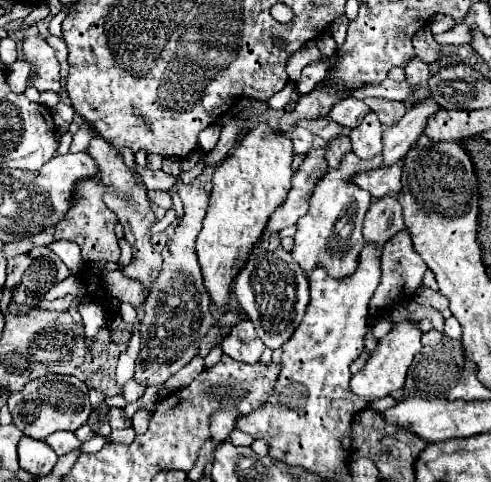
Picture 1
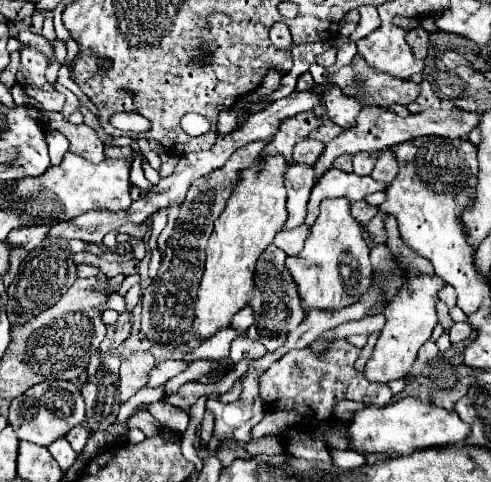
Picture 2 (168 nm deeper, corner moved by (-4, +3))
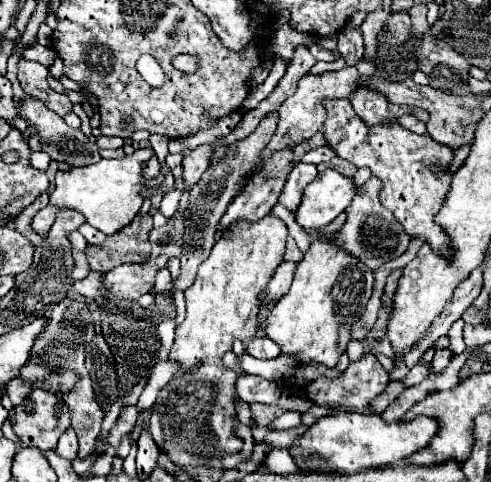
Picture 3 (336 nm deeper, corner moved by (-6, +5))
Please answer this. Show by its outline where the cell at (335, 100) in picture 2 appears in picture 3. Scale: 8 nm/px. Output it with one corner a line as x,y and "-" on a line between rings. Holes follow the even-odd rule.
346,98
340,100
326,100
326,122
324,122
324,138
328,146
340,156
342,160
352,162
356,168
370,168
376,178
382,180
380,202
388,208
404,230
410,236
424,236
426,242
446,254
450,250
446,232
434,222
436,212
442,208
446,192
450,190
452,176
446,176
446,168
454,158
454,150
434,142
428,134
414,134
398,124
396,117
382,125
366,126
352,110

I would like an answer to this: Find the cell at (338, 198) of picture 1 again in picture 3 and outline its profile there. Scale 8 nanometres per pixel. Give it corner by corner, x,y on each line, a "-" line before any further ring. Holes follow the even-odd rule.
316,238
304,260
298,262
290,292
284,294
266,318
266,336
274,340
282,354
298,364
324,364
334,368
346,344
352,340
352,328
364,314
372,296
374,276
358,258
336,248
324,238

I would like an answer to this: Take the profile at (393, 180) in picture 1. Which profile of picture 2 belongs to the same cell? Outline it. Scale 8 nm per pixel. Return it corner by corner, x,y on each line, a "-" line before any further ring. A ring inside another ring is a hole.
330,168
318,184
312,188
310,202
308,202
308,214
306,214
306,224
310,226
316,216
318,216
318,206
324,198
338,198
346,196
348,200
356,202
366,198
372,192
384,192
388,184
380,184
372,176
358,176
354,172
342,172
336,168

